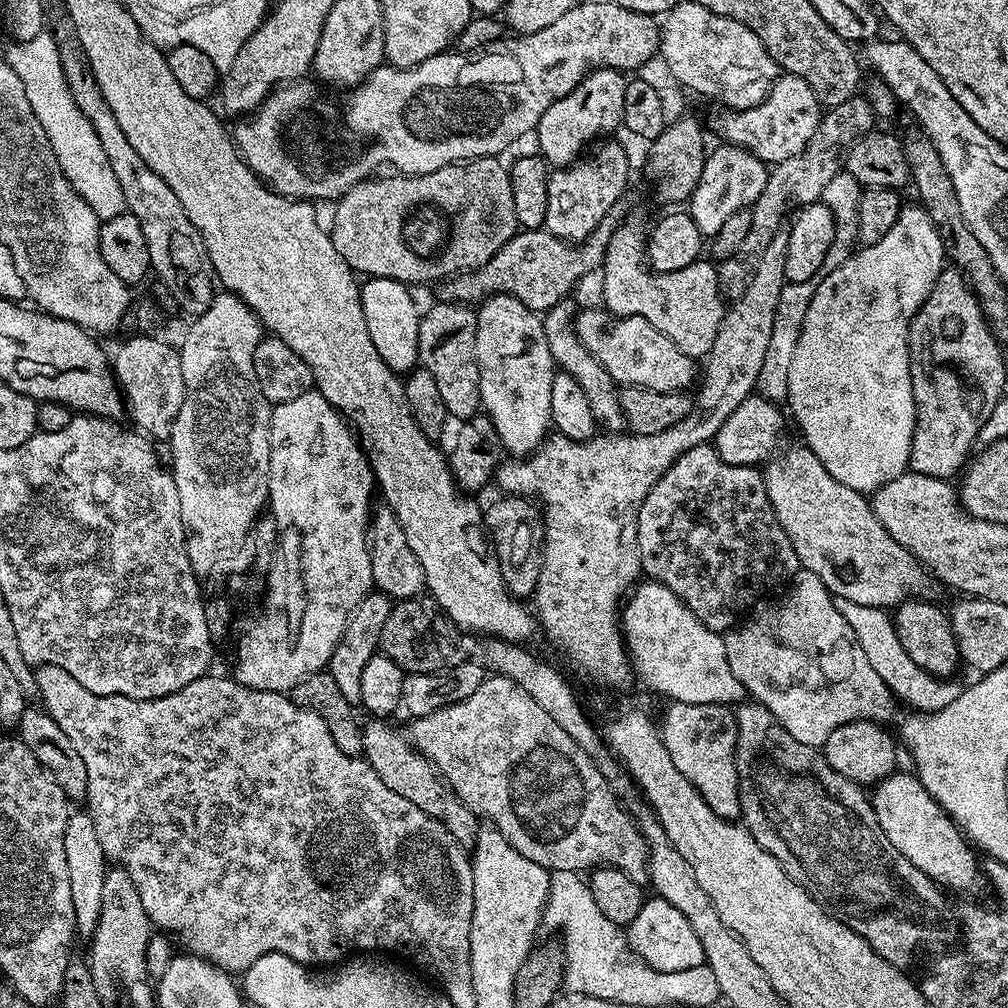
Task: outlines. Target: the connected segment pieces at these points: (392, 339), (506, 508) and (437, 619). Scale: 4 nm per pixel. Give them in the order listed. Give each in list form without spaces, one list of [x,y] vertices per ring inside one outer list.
[[[381,276],[365,279],[360,284],[362,314],[366,318],[366,330],[370,330],[370,342],[374,342],[374,350],[378,350],[382,362],[386,362],[386,366],[390,366],[390,370],[397,374],[411,372],[420,359],[418,326],[422,312],[416,309],[408,292],[411,292],[409,285]]]
[[[527,496],[499,497],[484,512],[484,527],[496,550],[502,578],[509,592],[517,598],[531,597],[538,586],[538,574],[544,561],[544,525],[542,512]]]
[[[421,594],[393,603],[390,618],[386,618],[386,626],[382,626],[379,651],[389,656],[406,674],[443,672],[466,659],[460,636],[462,637],[461,629],[436,605],[436,601],[427,594]]]

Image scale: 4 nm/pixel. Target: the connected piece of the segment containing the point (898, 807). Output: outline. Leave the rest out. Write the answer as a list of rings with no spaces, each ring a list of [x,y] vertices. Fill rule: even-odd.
[[[897,770],[881,780],[871,789],[870,799],[878,826],[882,826],[882,834],[886,834],[886,838],[890,838],[890,843],[898,849],[898,854],[903,854],[912,865],[918,866],[922,874],[949,893],[965,892],[968,896],[976,896],[986,888],[977,849],[911,771]]]

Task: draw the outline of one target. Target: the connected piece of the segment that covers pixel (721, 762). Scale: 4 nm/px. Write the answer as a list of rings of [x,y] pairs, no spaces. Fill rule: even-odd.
[[[722,704],[667,705],[662,735],[670,762],[702,794],[706,806],[724,820],[740,816],[740,779],[736,769],[736,717],[731,707]]]

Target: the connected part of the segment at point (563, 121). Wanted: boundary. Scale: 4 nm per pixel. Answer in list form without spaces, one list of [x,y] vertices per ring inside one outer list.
[[[593,68],[573,92],[566,94],[566,98],[558,98],[558,102],[554,102],[546,114],[542,114],[534,133],[536,144],[540,147],[537,148],[539,155],[552,166],[577,163],[581,155],[579,152],[584,147],[587,149],[593,142],[615,133],[612,131],[616,127],[621,127],[624,118],[622,102],[625,98],[625,73],[617,72],[614,68]]]

